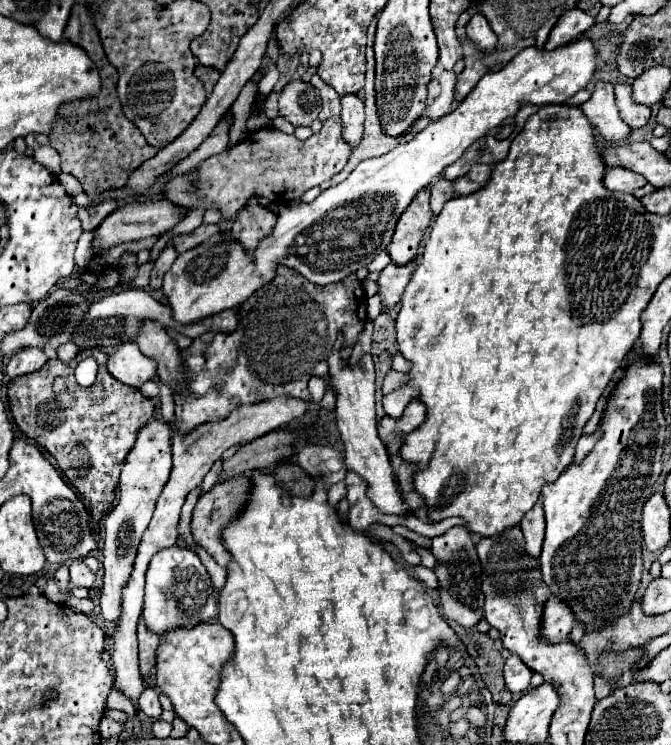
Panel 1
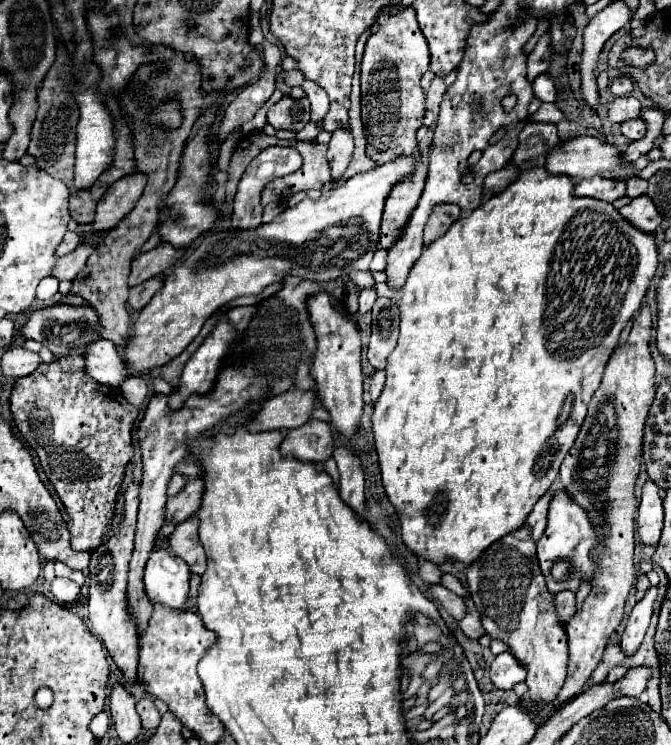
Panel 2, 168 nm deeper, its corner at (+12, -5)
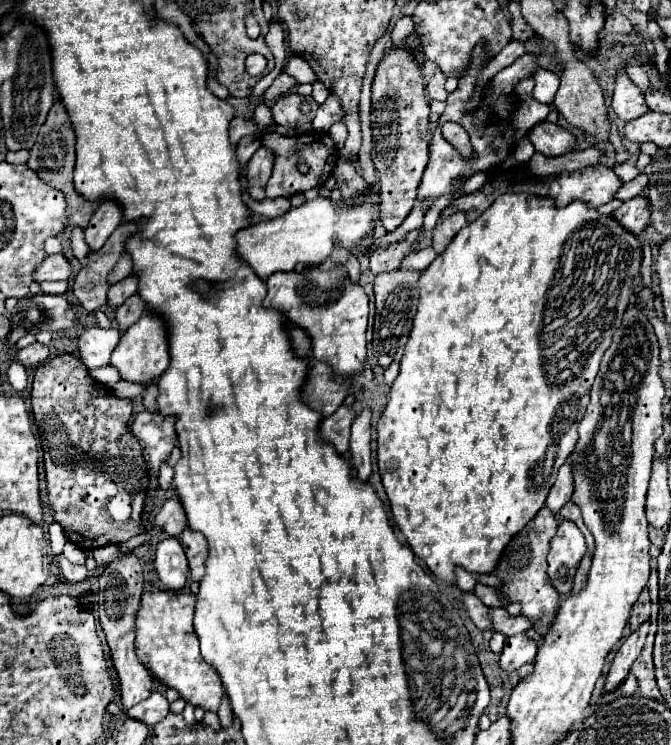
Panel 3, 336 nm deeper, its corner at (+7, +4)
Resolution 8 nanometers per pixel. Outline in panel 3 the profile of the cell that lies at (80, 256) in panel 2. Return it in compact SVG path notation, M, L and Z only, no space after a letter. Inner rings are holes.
M53 254L43 260L33 278L37 282L45 282L45 280L69 280L69 276L71 276L71 262L63 254Z

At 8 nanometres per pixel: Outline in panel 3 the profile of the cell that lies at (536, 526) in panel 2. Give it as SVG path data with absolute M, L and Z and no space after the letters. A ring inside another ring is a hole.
M563 464L559 470L559 476L547 496L545 506L549 506L549 510L553 510L553 514L557 514L561 510L561 506L565 502L571 500L573 494L573 476L571 476L571 464Z

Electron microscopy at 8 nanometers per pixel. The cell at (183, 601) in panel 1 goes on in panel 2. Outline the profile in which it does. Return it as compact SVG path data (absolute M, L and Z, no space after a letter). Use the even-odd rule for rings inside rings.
M168 549L152 551L144 571L144 585L150 603L184 609L188 601L188 581L190 571L184 561L176 559Z

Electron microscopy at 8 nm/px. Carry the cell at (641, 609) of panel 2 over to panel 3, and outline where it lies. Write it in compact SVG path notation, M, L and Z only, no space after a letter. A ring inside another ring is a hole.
M649 620L643 622L635 632L631 632L631 634L623 640L621 648L619 648L617 654L615 654L613 666L611 666L609 674L607 674L605 692L615 690L615 688L625 680L625 676L629 674L631 664L635 662L635 658L637 658L637 656L641 654L641 650L643 650L643 644L645 644L645 638L647 638L647 630L649 630Z

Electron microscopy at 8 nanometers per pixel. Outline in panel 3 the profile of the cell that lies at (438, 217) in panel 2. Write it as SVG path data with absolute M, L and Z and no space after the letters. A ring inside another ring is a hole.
M457 212L457 214L451 214L447 218L441 218L437 222L437 226L433 228L433 250L435 252L443 252L445 246L453 240L453 236L467 224L467 218L465 214Z

